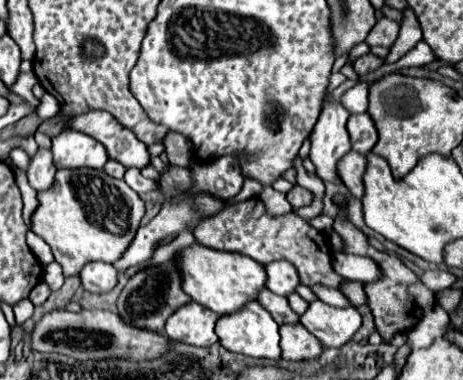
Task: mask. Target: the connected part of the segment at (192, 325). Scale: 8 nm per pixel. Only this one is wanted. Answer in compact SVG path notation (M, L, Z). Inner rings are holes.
M197 302L181 306L165 324L165 336L175 342L191 346L211 346L219 338L215 334L217 314L209 308L203 308Z

